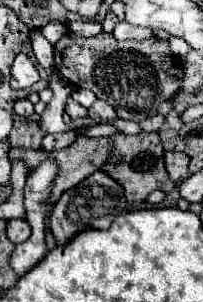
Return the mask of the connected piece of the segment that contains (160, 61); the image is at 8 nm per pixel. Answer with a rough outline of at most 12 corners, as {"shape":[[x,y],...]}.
{"shape":[[70,32],[54,68],[140,122],[180,88],[170,44]]}

